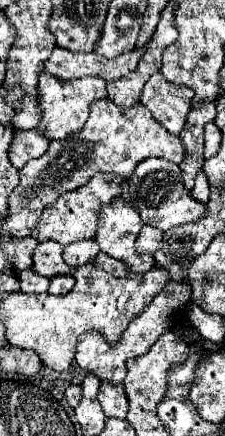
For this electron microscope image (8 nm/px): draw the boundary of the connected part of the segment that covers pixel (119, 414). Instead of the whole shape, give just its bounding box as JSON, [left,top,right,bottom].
[98,384,128,418]

